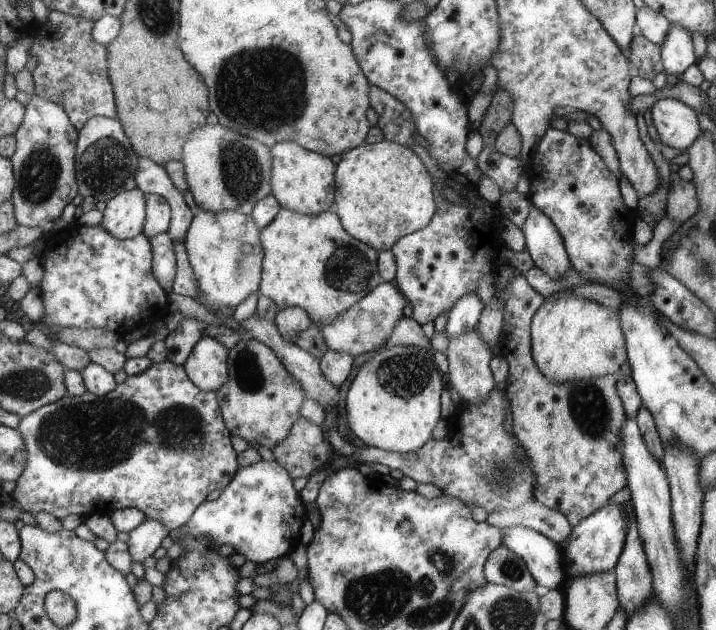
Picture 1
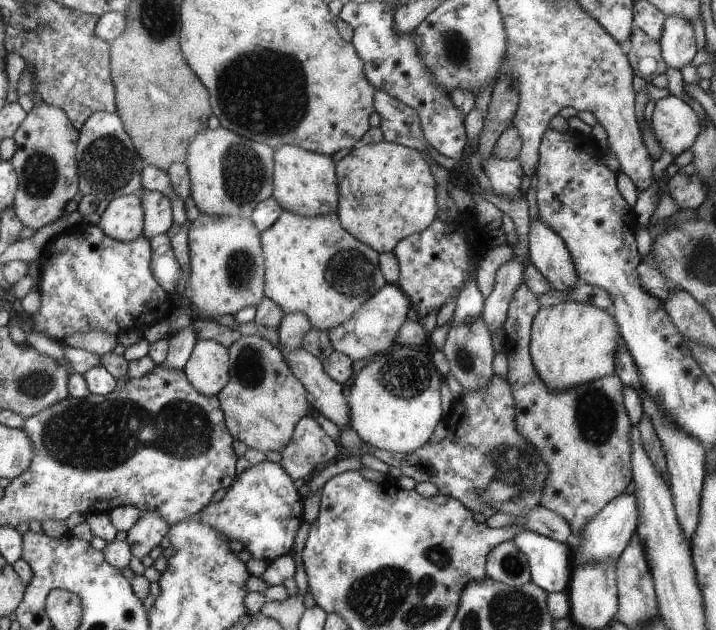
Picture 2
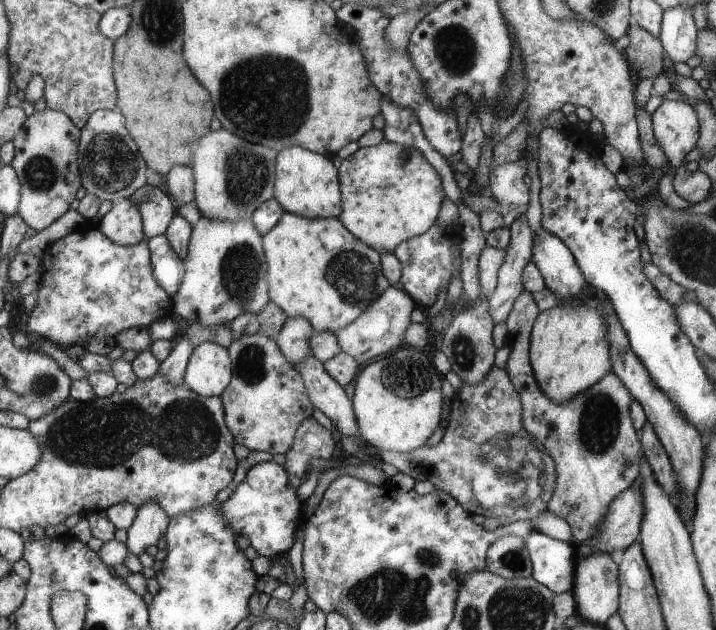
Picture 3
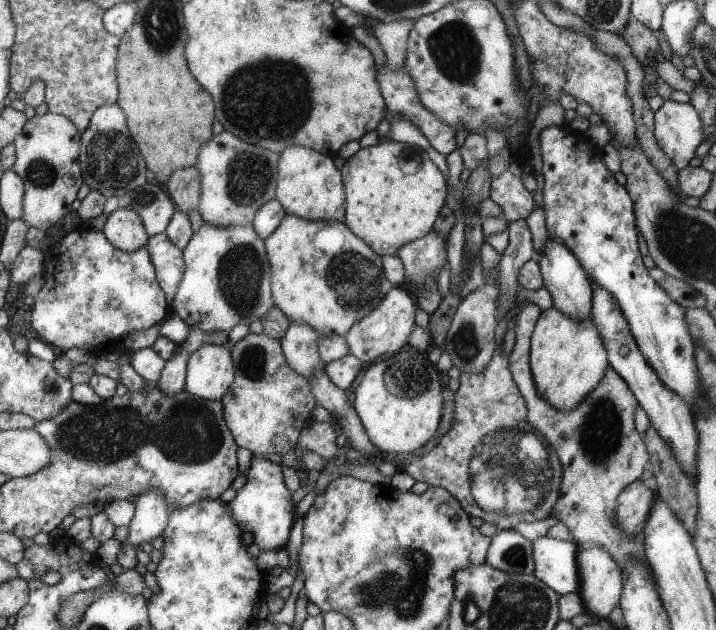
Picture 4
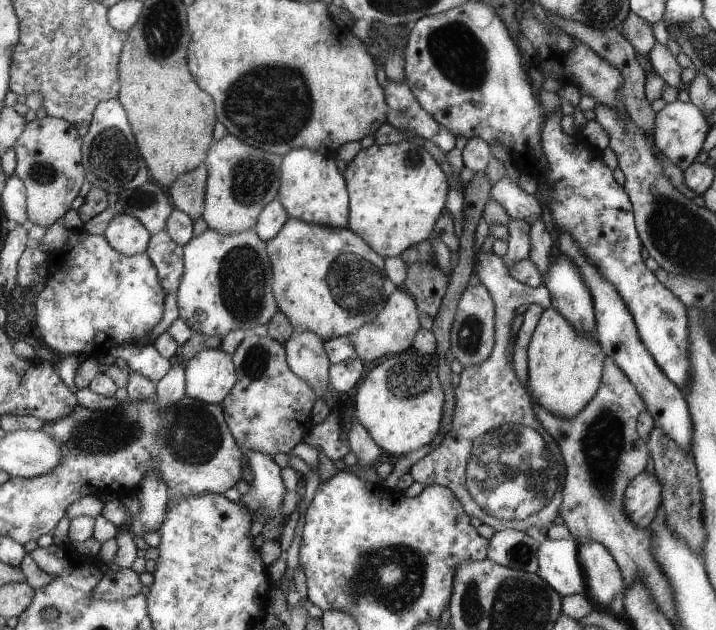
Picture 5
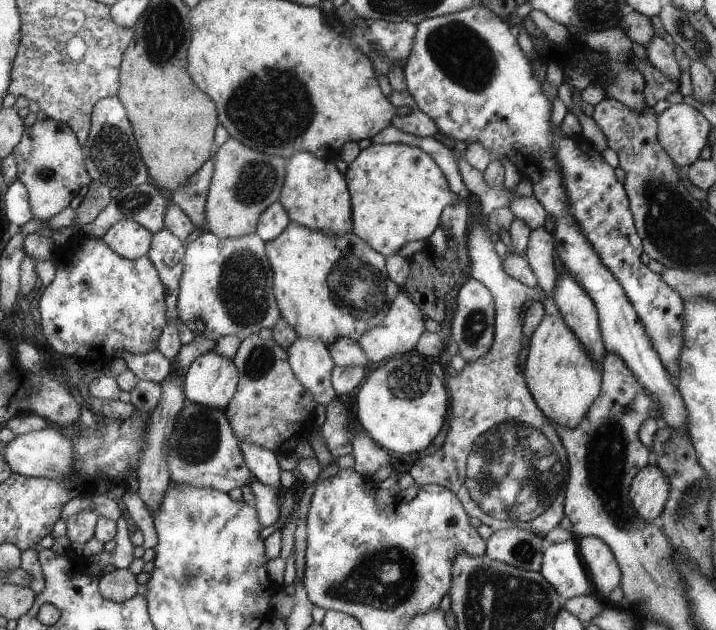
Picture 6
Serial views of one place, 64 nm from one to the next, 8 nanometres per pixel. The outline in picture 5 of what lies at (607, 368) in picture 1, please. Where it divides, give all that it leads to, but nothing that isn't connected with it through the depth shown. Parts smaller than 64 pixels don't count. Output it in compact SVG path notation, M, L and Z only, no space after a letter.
M543 308L538 324L531 333L527 354L528 394L537 405L546 408L551 414L574 418L598 392L605 352L593 334L583 333L571 326L555 308Z

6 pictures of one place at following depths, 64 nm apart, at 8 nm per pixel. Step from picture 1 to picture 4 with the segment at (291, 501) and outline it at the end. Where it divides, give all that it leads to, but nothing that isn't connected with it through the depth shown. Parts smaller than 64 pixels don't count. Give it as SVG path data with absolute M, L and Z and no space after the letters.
M252 457L245 476L245 484L235 492L233 500L227 502L235 523L243 532L252 534L253 544L260 551L285 549L289 528L293 524L293 504L289 490L283 484L281 465L271 464L265 458Z

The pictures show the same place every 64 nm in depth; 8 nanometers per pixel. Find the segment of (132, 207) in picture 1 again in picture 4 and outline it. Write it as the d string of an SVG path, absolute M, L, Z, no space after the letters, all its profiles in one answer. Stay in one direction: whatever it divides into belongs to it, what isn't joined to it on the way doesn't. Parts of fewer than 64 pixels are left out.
M120 205L107 214L101 232L118 250L126 252L138 250L147 243L149 238L142 226L142 220L139 219L139 214L135 214L135 210Z

